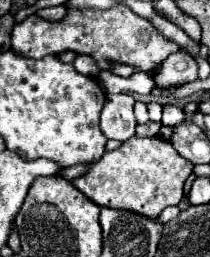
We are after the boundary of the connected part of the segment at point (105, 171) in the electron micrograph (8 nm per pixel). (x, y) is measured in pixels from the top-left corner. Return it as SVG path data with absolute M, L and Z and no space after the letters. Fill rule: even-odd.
M132 136L122 144L122 148L106 152L84 176L76 178L72 184L98 206L132 210L144 216L158 216L164 208L174 206L184 198L182 188L186 178L192 174L192 166L194 164L182 158L168 140L158 136Z

